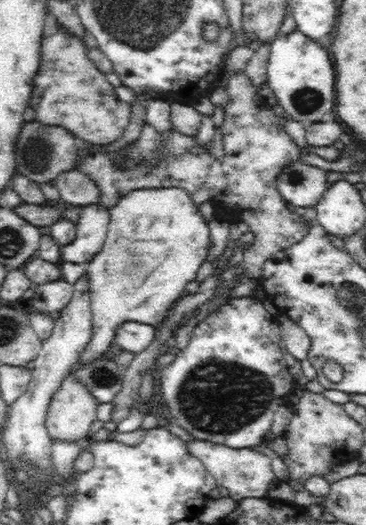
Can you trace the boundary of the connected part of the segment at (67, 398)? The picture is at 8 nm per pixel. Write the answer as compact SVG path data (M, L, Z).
M72 370L62 381L60 389L54 393L46 417L46 430L51 440L56 442L78 442L90 434L90 427L97 419L98 400L80 383Z

